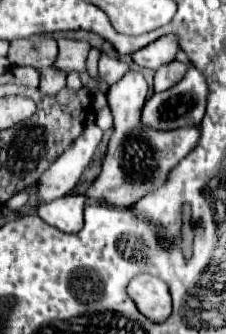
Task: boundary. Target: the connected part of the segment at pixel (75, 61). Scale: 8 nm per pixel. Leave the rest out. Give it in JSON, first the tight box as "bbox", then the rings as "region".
{"bbox":[56,38,90,72],"region":[[[62,38],[60,42],[60,54],[58,54],[58,60],[56,64],[70,72],[70,70],[78,70],[78,72],[84,72],[86,66],[86,56],[88,56],[88,50],[90,50],[90,44],[86,40],[76,40],[76,38]]]}

